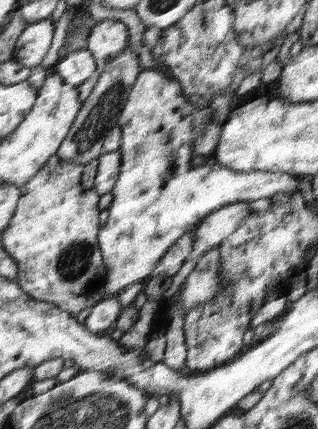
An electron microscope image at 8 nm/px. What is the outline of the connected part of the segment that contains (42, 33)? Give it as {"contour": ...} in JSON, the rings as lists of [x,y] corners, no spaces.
{"contour":[[[52,17],[32,23],[18,41],[16,60],[29,67],[35,67],[48,56],[56,34],[56,22]]]}

